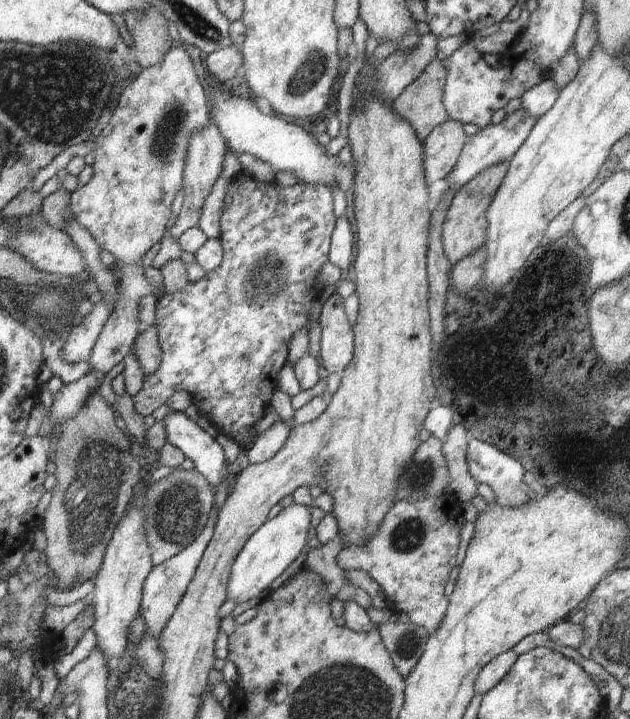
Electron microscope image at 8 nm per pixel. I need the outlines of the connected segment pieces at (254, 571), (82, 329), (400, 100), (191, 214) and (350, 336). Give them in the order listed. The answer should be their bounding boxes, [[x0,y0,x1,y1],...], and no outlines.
[[227,503,310,604],[63,297,113,362],[392,57,449,143],[169,122,228,241],[319,293,355,374]]

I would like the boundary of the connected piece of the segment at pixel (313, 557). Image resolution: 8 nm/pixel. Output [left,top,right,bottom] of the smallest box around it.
[304,536,348,598]

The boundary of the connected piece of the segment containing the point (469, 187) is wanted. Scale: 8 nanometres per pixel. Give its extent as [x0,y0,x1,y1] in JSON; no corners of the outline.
[441,161,509,266]

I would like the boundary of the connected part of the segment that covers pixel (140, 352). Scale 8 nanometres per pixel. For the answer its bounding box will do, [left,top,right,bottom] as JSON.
[133,325,162,376]

